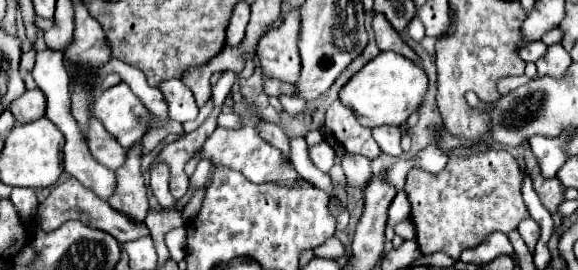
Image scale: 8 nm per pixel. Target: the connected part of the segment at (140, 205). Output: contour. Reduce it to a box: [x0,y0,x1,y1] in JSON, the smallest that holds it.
[107,142,149,222]

